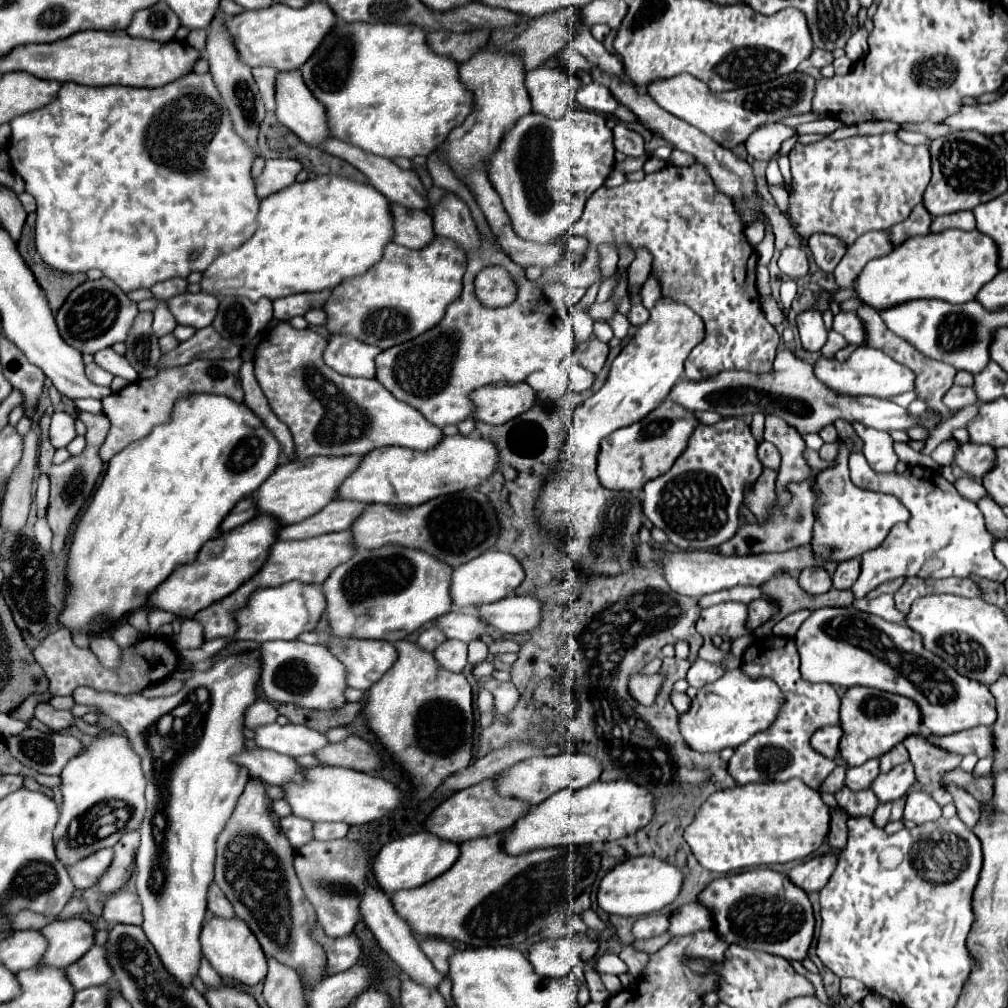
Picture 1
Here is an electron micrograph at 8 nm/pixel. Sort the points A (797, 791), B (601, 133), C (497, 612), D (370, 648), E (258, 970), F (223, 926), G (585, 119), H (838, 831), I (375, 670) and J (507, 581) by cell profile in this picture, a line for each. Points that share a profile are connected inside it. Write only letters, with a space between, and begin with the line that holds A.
A
B G
C
D I
E F
H
J

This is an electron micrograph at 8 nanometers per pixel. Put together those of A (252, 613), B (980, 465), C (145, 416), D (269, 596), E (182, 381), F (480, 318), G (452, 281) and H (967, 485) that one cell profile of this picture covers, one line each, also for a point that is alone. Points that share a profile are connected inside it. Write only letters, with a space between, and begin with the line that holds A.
A D
B
C E
F
G
H

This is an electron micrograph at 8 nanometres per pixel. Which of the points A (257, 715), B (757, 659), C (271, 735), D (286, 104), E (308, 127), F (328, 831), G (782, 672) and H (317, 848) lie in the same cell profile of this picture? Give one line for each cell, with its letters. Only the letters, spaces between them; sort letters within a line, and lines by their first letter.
A
B G
C
D E
F
H

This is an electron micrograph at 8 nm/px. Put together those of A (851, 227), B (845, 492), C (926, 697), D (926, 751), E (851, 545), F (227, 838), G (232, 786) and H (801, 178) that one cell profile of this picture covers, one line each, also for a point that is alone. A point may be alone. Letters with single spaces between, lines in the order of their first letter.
A H
B E
C
D
F
G

